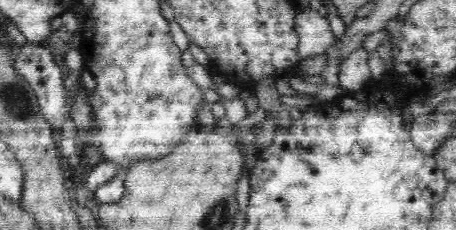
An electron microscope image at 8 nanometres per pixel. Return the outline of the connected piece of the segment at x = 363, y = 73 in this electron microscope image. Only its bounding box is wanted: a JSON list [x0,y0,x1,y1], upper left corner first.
[339,47,370,91]

